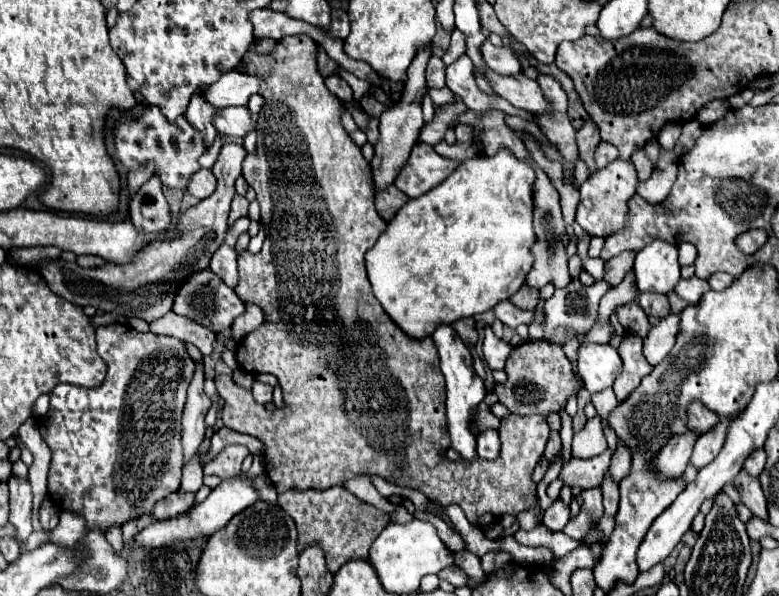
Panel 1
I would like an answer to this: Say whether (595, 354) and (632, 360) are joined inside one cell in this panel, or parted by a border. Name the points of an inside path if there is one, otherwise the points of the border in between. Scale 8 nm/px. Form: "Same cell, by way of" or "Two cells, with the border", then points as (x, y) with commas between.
Two cells, with the border (612, 388), (612, 385), (614, 384), (616, 377), (618, 377), (618, 375), (622, 372), (623, 369), (623, 362), (617, 349)

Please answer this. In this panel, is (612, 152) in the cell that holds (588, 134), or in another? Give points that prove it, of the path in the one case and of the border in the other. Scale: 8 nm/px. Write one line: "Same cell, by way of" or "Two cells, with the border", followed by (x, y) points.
Two cells, with the border (598, 170), (598, 166), (595, 164), (595, 150), (596, 147), (601, 143), (601, 141)

